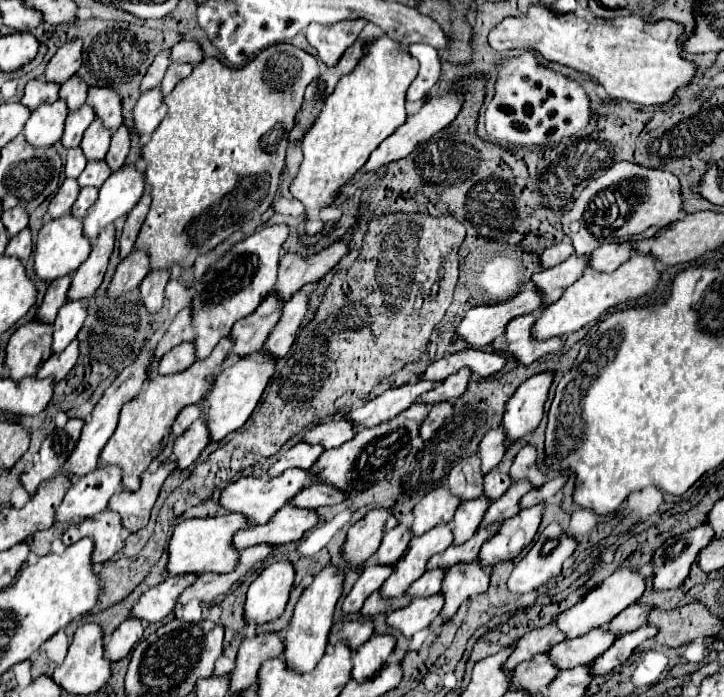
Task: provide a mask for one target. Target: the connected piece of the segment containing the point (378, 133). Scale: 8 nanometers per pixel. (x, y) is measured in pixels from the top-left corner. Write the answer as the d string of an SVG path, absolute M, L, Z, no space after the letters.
M386 34L368 42L368 48L364 50L366 54L360 58L360 64L356 64L348 76L338 80L320 116L304 136L304 160L290 192L306 206L306 234L322 230L322 220L318 218L320 208L334 202L338 196L336 192L366 164L370 152L404 124L406 118L406 92L416 78L418 60L402 50L398 40L392 40Z

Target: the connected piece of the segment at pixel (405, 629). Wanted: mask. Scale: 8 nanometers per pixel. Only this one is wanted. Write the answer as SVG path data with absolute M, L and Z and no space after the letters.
M440 594L422 598L422 600L412 600L412 604L408 604L406 608L390 612L386 622L390 628L396 628L406 638L412 638L416 632L430 626L430 622L440 614L442 604L444 604L444 598Z

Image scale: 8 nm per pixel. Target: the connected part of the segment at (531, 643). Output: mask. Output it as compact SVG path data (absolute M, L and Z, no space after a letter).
M548 624L544 628L538 628L538 630L532 630L532 632L524 634L516 642L514 652L504 662L504 672L512 672L520 662L532 660L532 656L548 652L552 646L556 646L562 640L564 640L564 634L554 624Z

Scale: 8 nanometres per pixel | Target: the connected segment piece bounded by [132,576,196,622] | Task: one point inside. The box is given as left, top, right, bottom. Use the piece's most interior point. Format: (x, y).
(158, 602)

